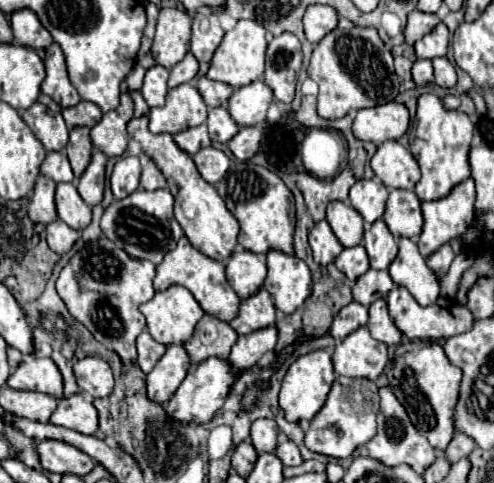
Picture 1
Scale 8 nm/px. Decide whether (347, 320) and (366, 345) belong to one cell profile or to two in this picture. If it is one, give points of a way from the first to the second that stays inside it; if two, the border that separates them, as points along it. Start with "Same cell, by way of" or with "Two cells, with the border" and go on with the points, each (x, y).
Two cells, with the border (336, 341), (343, 340), (343, 338), (346, 338), (349, 334), (351, 334), (351, 332), (357, 330), (357, 328), (367, 325)

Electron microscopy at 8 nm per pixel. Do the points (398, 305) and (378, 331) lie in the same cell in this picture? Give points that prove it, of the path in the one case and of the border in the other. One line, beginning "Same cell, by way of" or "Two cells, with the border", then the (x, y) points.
Two cells, with the border (386, 298), (389, 314), (391, 315), (393, 322), (395, 322), (395, 326), (397, 326), (397, 328), (399, 328), (399, 330), (402, 332), (404, 338)

